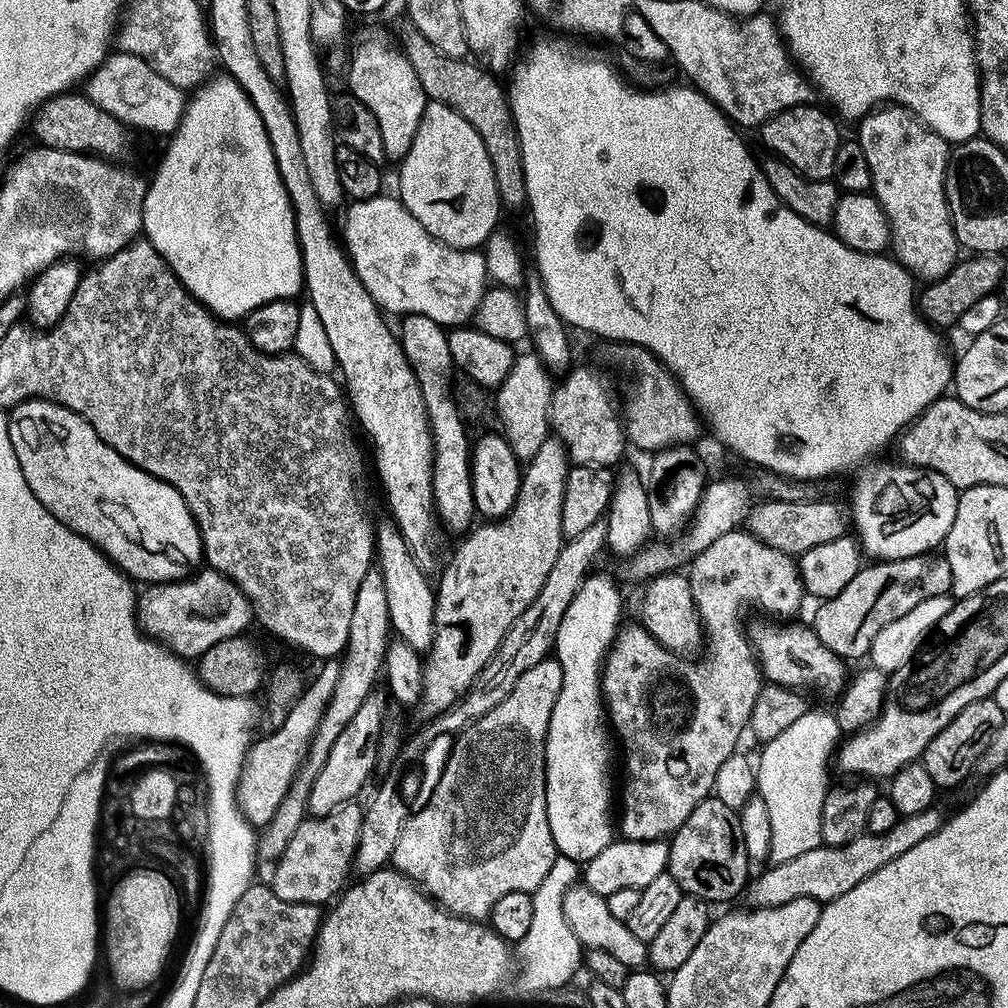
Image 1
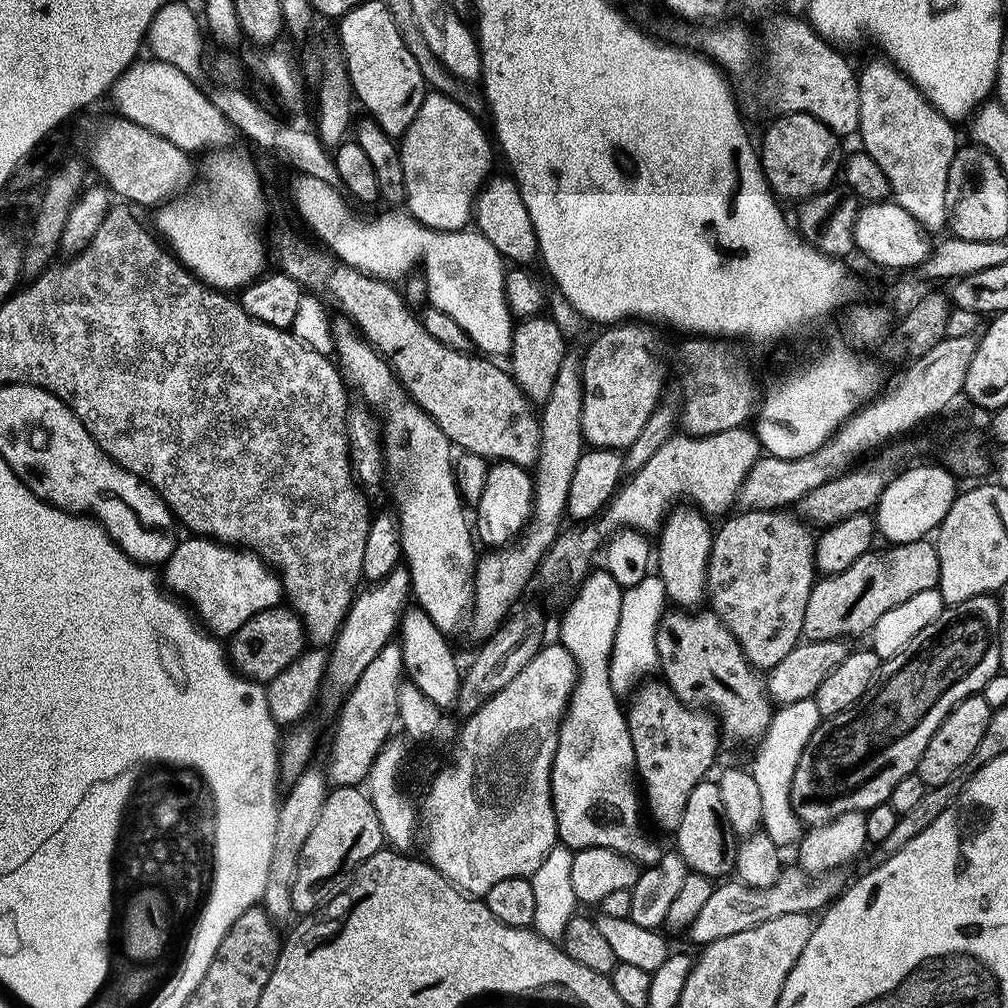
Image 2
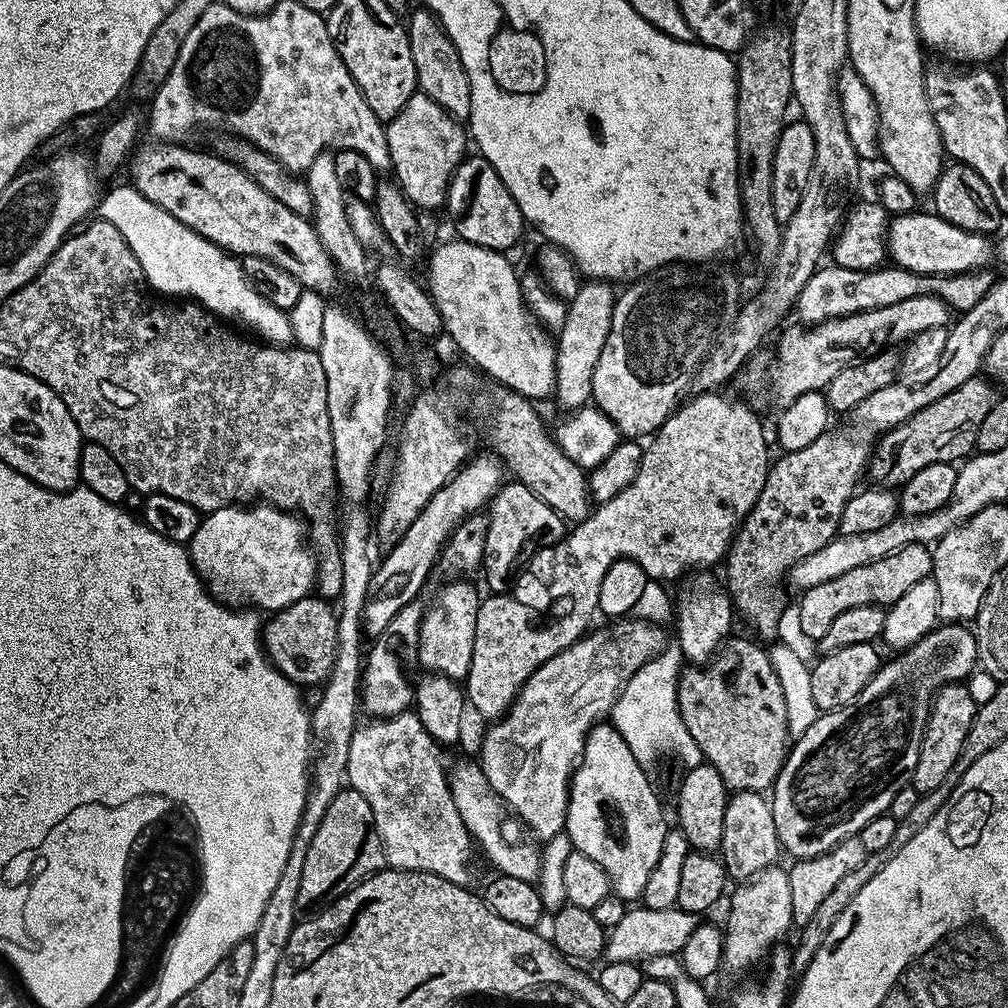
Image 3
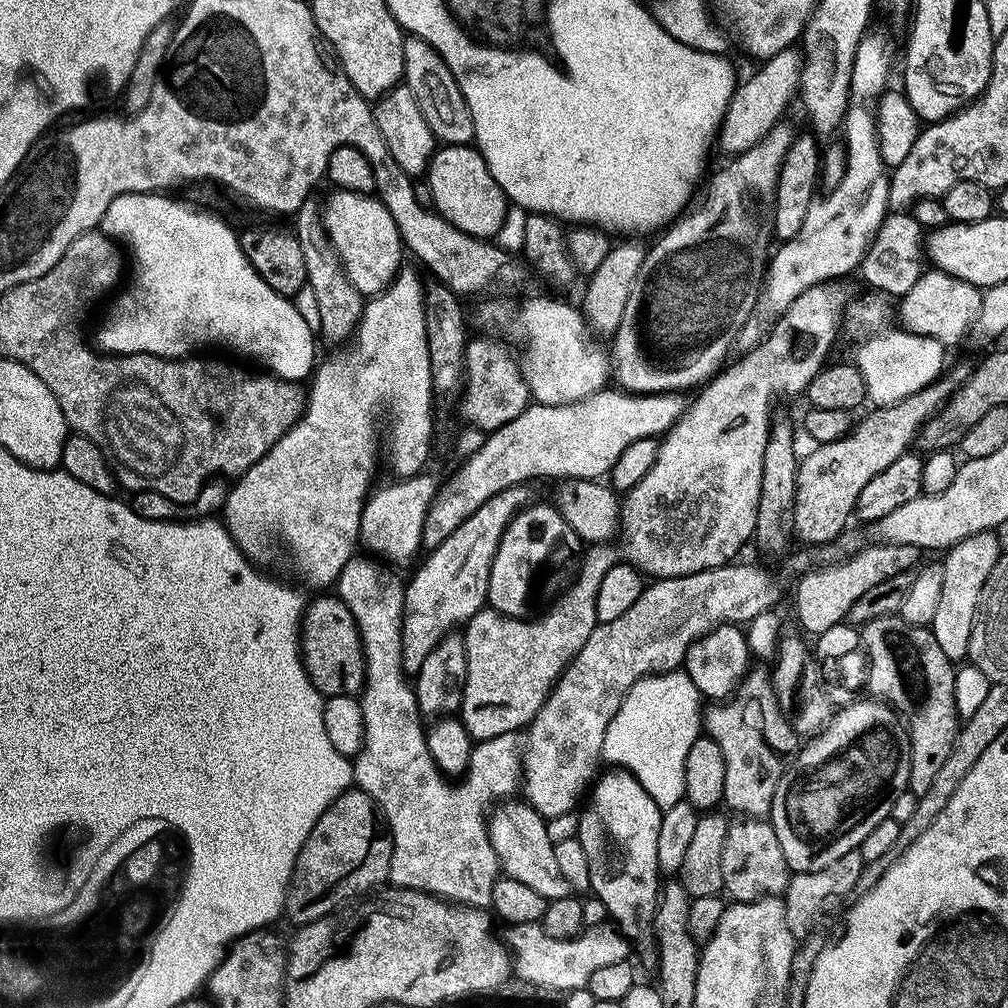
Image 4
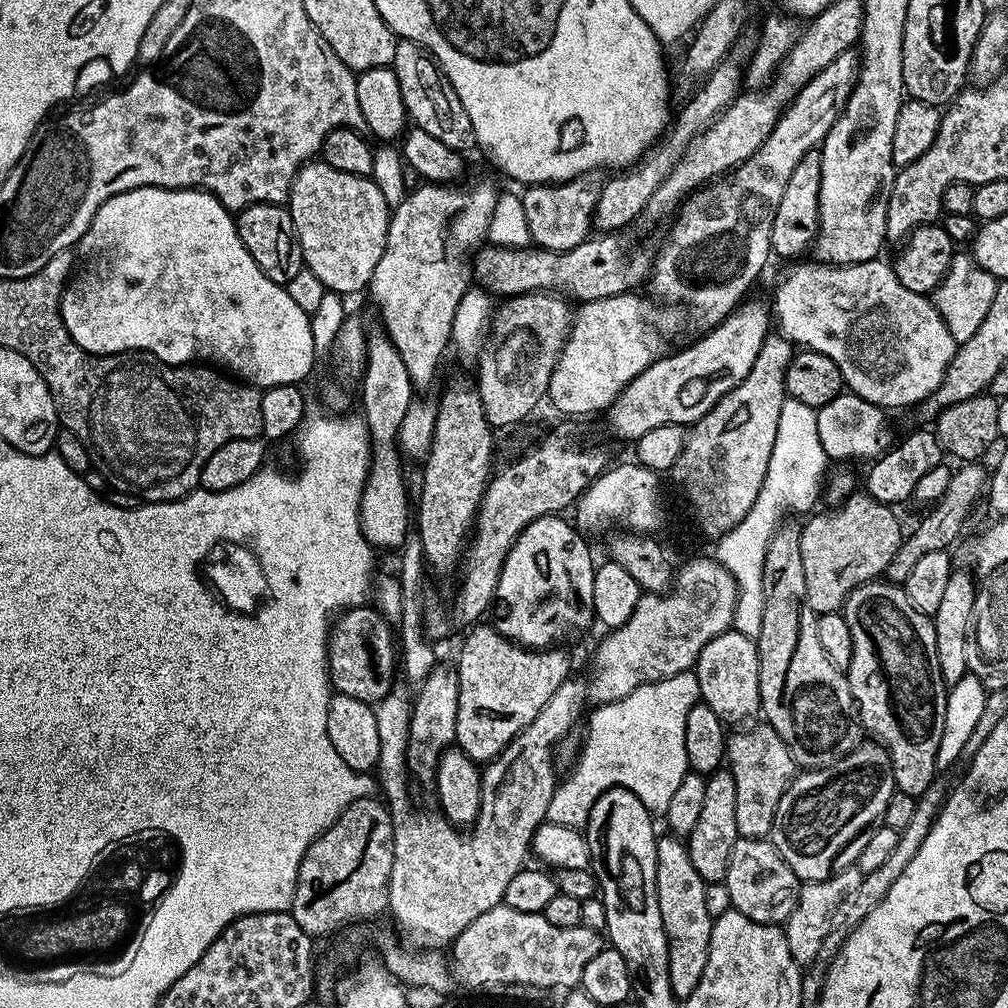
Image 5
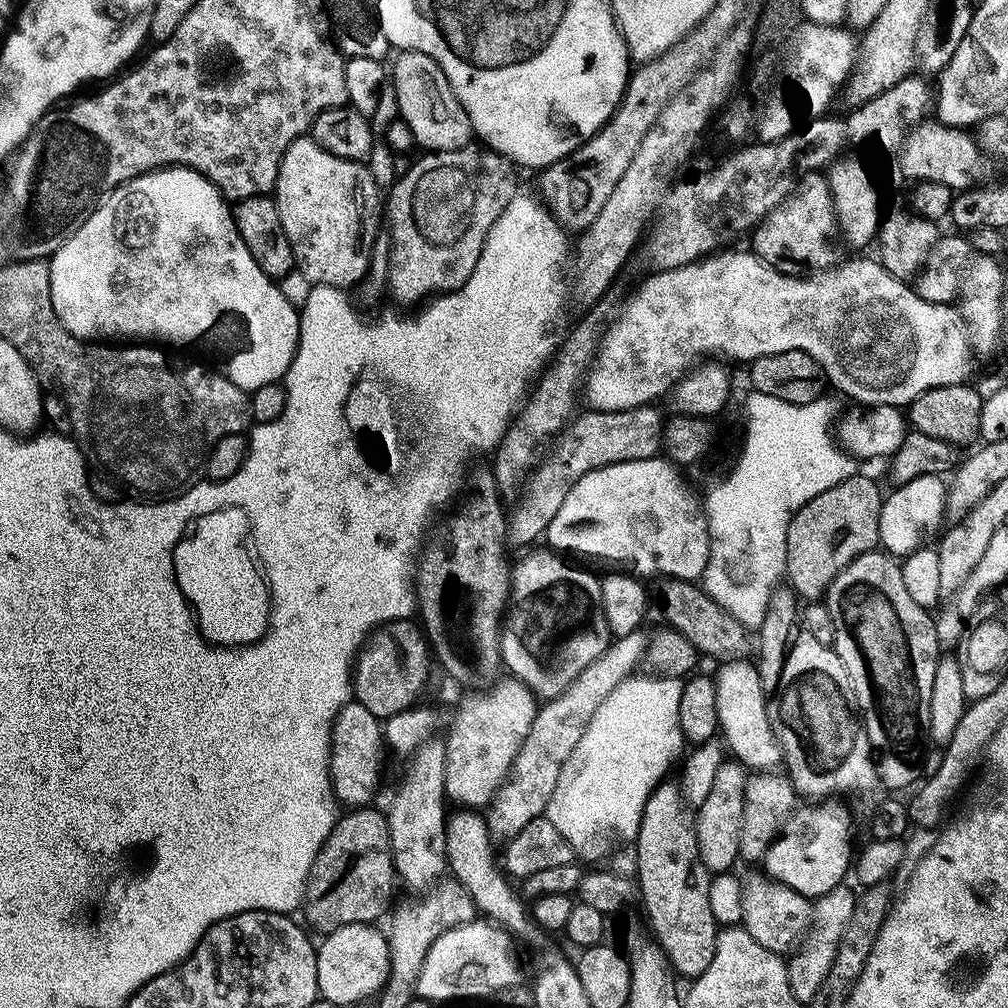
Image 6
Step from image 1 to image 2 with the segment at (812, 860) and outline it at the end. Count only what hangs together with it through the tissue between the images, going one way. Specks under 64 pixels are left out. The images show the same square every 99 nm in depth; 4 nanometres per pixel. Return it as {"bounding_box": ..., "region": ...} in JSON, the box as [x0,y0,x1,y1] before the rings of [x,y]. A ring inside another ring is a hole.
{"bounding_box":[686,866,846,946],"region":[[[793,866],[793,868],[785,867],[779,878],[768,888],[751,888],[749,884],[741,884],[736,878],[717,883],[713,887],[706,906],[702,906],[698,918],[694,918],[694,922],[688,925],[686,935],[697,946],[703,946],[718,938],[730,938],[730,934],[742,934],[742,930],[750,930],[782,914],[819,913],[844,891],[846,887],[844,874],[840,870],[809,874],[803,868]],[[728,882],[729,884],[724,884]]]}

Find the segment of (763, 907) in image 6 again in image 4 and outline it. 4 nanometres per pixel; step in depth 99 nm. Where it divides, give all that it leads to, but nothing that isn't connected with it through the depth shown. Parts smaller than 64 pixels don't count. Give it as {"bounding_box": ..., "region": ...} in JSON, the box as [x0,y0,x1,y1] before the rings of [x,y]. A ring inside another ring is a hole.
{"bounding_box":[722,818,790,902],"region":[[[736,818],[728,825],[726,846],[722,850],[722,878],[724,892],[732,895],[736,902],[745,900],[763,900],[766,896],[779,897],[788,889],[790,869],[786,862],[786,854],[782,854],[782,846],[778,842],[778,834],[774,834],[771,823],[764,818]]]}

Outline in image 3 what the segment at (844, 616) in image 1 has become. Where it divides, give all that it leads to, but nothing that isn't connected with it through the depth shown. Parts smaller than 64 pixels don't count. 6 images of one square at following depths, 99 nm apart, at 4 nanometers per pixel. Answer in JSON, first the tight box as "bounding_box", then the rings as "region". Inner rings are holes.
{"bounding_box":[800,544,932,642],"region":[[[911,544],[881,560],[872,560],[866,566],[858,566],[854,570],[846,570],[838,578],[830,582],[822,582],[813,588],[803,589],[800,600],[800,632],[809,636],[812,642],[819,642],[822,634],[830,630],[834,618],[845,610],[854,610],[854,606],[879,604],[891,606],[910,586],[918,586],[918,582],[929,579],[932,575],[932,548],[927,544]]]}

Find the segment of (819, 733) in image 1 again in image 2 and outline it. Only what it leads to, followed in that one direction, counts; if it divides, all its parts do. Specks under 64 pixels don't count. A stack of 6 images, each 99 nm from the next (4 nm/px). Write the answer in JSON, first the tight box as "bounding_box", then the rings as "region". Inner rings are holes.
{"bounding_box":[750,699,822,846],"region":[[[815,699],[799,700],[777,707],[773,711],[767,732],[759,741],[760,749],[756,752],[756,761],[750,764],[752,777],[754,782],[758,782],[758,791],[762,797],[762,831],[781,846],[792,843],[795,845],[802,836],[802,822],[792,808],[792,779],[806,742],[821,723],[822,717]]]}

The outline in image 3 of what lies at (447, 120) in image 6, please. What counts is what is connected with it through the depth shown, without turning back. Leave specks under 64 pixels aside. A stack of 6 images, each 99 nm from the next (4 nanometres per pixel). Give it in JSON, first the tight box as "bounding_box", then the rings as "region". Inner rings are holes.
{"bounding_box":[406,6,472,121],"region":[[[423,6],[417,8],[416,13],[413,11],[407,17],[409,20],[406,20],[406,31],[410,54],[414,58],[414,70],[419,91],[434,98],[434,102],[438,102],[438,106],[445,108],[457,120],[467,121],[470,115],[472,91],[470,90],[470,78],[466,78],[466,70],[462,66],[458,50],[454,46],[454,42],[450,42],[450,38],[444,33],[440,21],[427,8]]]}

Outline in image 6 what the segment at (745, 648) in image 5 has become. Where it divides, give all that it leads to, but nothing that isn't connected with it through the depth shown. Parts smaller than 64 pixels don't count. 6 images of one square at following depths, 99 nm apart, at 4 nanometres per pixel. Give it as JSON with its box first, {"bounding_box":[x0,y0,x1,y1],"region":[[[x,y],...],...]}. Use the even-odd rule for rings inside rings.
{"bounding_box":[714,658,782,774],"region":[[[741,658],[725,660],[717,668],[720,669],[714,672],[714,681],[719,731],[722,733],[722,740],[727,751],[739,760],[745,769],[753,773],[768,774],[779,769],[782,764],[781,748],[772,733],[772,718],[768,714],[766,691],[759,680],[757,665],[751,659]]]}

